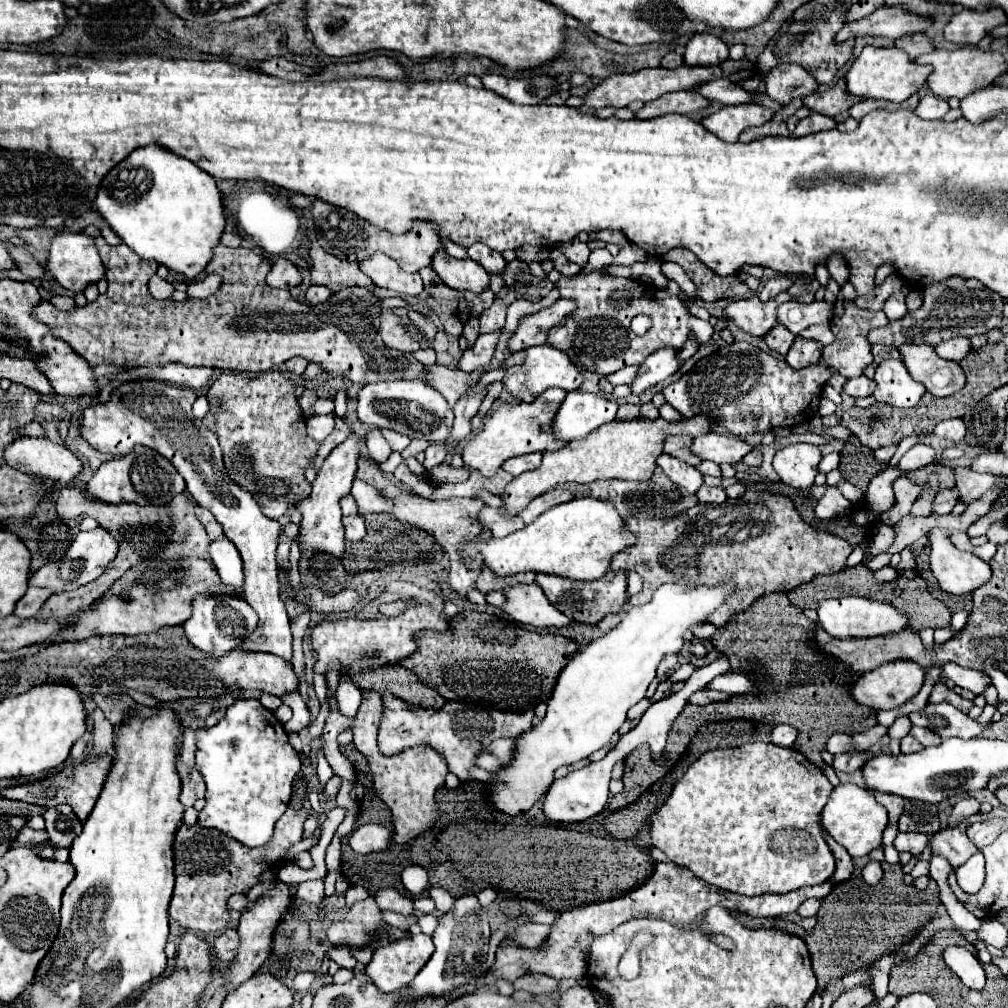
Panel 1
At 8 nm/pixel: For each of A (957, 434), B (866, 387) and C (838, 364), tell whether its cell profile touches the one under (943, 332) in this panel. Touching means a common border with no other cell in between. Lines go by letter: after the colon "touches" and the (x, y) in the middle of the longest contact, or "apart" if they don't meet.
A: apart
B: apart
C: touches (871, 330)

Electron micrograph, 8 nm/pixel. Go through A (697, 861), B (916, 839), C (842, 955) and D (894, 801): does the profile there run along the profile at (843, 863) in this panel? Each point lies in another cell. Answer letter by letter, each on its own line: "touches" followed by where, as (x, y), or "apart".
A: touches (832, 854)
B: apart
C: touches (844, 880)
D: apart

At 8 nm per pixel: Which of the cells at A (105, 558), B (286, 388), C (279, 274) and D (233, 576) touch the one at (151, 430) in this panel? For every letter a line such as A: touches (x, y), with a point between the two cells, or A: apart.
A: apart
B: touches (232, 477)
C: apart
D: touches (241, 560)

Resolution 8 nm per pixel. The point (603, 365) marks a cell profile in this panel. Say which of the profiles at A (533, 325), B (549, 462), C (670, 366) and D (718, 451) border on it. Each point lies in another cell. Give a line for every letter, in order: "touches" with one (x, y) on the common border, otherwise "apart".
A: touches (563, 318)
B: apart
C: touches (658, 350)
D: apart

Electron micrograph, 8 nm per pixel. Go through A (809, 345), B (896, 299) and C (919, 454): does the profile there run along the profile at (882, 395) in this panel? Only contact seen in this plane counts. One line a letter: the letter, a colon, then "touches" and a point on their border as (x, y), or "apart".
A: apart
B: apart
C: apart

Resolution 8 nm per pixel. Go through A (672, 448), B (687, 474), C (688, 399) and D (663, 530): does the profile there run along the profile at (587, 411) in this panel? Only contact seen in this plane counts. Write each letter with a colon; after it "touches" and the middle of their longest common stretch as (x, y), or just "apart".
A: apart
B: apart
C: apart
D: apart

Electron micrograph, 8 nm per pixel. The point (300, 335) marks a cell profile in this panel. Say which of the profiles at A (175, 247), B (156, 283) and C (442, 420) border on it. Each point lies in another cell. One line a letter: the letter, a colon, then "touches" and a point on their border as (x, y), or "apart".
A: touches (138, 254)
B: touches (151, 294)
C: touches (394, 380)

